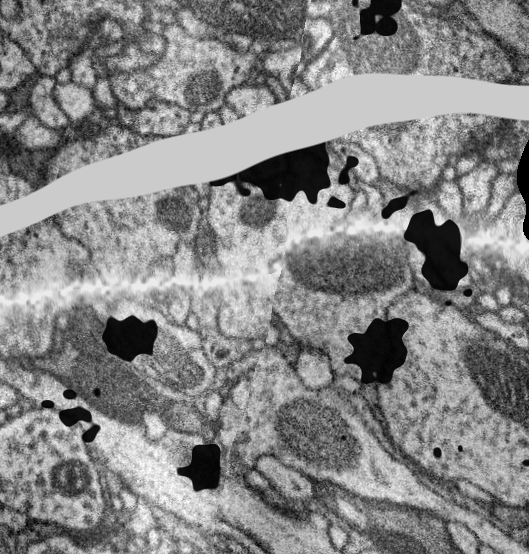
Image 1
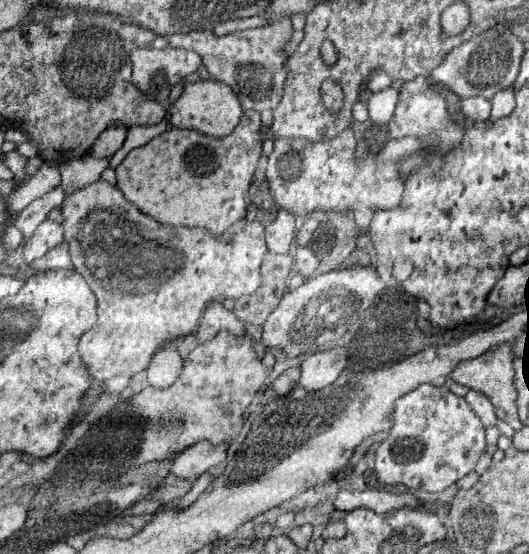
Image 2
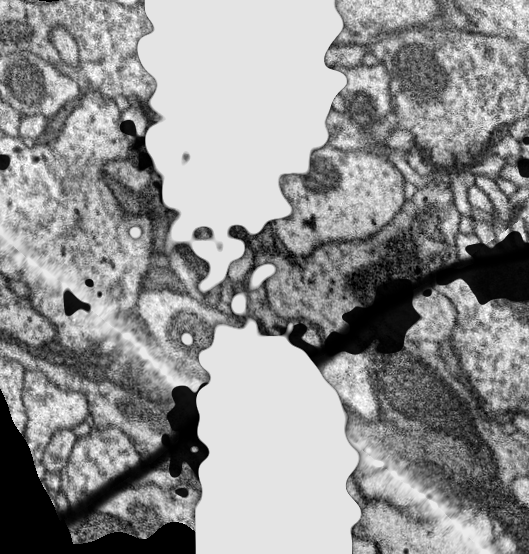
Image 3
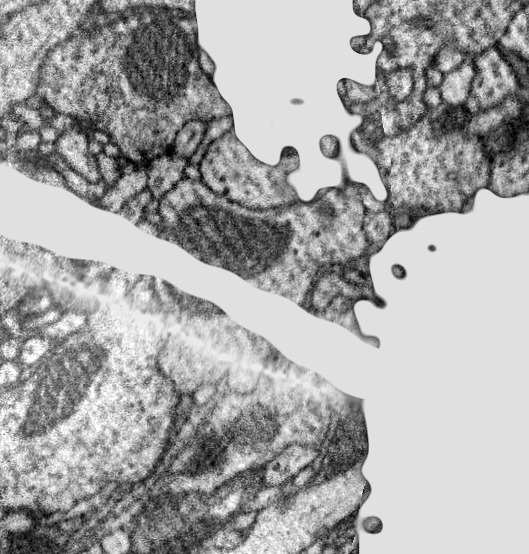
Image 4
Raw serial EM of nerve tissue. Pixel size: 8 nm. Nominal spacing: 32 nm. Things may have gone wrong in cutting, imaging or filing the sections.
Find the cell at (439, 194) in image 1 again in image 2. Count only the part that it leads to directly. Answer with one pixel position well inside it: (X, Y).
(13, 160)

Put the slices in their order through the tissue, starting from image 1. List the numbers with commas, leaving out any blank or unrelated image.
1, 4, 2, 3

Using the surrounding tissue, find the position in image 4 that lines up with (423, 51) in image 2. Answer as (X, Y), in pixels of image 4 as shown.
(488, 22)

